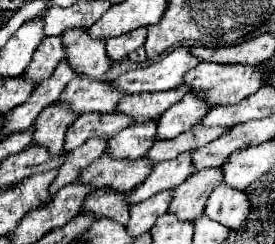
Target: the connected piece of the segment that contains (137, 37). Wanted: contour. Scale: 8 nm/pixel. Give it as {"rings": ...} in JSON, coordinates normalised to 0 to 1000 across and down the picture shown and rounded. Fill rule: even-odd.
{"rings":[[[531,111],[509,127],[473,127],[465,143],[436,143],[422,160],[393,160],[385,176],[385,225],[407,258],[429,258],[436,242],[465,234],[480,209],[495,209],[531,168]]]}

